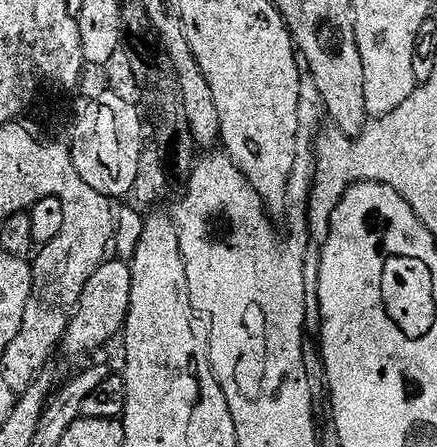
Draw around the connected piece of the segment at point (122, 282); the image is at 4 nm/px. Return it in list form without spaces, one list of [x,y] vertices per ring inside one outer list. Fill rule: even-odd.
[[[118,258],[108,259],[85,282],[85,290],[79,299],[79,307],[67,324],[63,335],[62,351],[71,356],[83,356],[86,352],[95,352],[102,344],[122,333],[123,325],[127,323],[129,302],[131,301],[131,266]]]

